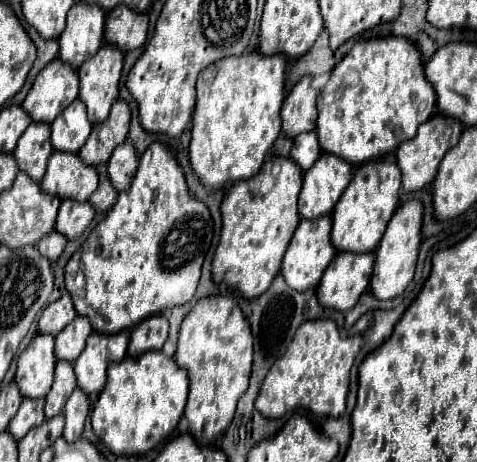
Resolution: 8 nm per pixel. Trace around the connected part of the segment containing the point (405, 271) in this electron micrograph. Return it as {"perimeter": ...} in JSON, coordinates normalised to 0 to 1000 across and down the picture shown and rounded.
{"perimeter":[[[857,433],[845,446],[836,446],[795,524],[795,537],[786,545],[786,576],[778,597],[778,632],[795,649],[816,649],[836,641],[870,593],[874,571],[874,541],[883,528],[883,489],[887,489],[887,442],[878,433]]]}

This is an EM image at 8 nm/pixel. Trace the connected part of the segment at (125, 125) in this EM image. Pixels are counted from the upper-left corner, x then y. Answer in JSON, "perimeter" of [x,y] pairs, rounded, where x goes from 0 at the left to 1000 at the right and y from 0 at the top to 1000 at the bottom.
{"perimeter":[[[245,216],[233,234],[233,247],[220,264],[208,264],[191,281],[191,299],[174,312],[166,338],[174,351],[187,351],[191,359],[203,359],[212,351],[224,351],[237,333],[241,316],[249,316],[270,286],[275,264],[275,238],[262,216]]]}

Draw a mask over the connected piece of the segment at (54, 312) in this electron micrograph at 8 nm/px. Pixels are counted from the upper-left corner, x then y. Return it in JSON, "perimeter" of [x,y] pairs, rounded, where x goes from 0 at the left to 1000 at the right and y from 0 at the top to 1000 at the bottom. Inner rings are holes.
{"perimeter":[[[132,636],[124,649],[115,649],[111,658],[103,658],[86,688],[82,688],[82,719],[86,723],[107,723],[115,727],[119,719],[128,719],[145,697],[153,697],[153,688],[161,684],[149,641]]]}

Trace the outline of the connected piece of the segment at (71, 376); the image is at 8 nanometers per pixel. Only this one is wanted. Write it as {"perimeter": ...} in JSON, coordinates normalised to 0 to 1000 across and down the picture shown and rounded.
{"perimeter":[[[119,784],[115,797],[115,827],[107,848],[99,853],[99,870],[94,870],[94,905],[107,905],[115,896],[124,896],[140,870],[140,861],[149,857],[149,848],[161,835],[161,814],[153,805],[153,788],[149,784]]]}

